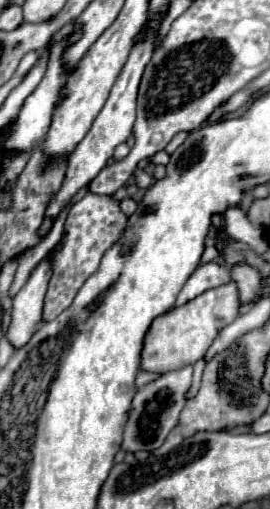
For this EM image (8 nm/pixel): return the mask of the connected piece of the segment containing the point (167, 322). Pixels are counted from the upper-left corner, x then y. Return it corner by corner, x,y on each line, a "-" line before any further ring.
227,283
223,287
215,287
205,291
203,295
191,299
181,307
173,307
171,311
157,317
145,337
141,351
141,371
151,371
163,375
173,369
181,369
183,365
193,365
199,361
209,345
213,343
219,329
235,321
239,309
239,291
235,283

